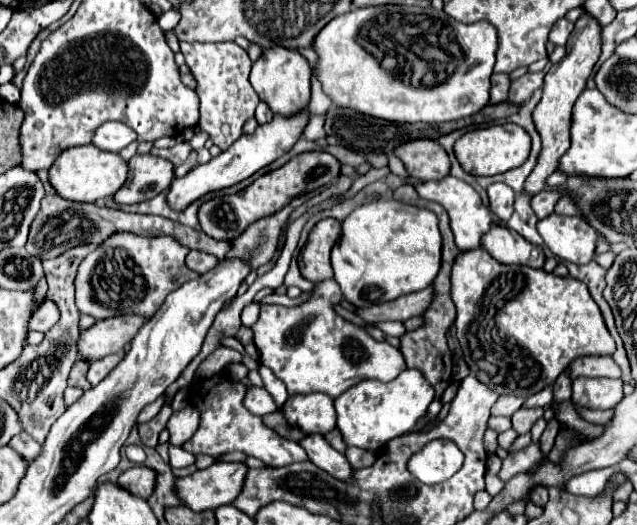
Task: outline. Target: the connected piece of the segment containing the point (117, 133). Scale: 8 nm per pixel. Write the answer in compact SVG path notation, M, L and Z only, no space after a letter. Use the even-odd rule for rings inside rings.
M107 121L107 123L103 123L103 125L99 125L95 129L93 145L99 147L99 149L103 149L103 151L119 153L123 147L127 147L135 139L137 139L137 135L125 123Z

